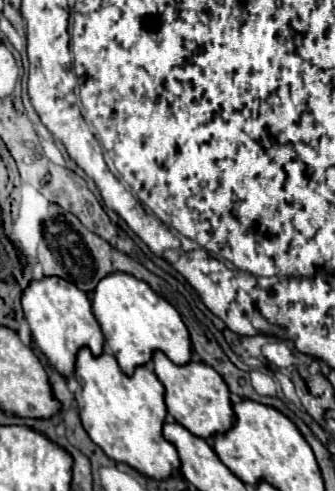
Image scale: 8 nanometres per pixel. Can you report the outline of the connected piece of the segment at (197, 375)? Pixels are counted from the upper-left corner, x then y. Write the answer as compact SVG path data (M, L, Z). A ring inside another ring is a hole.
M153 352L153 370L159 382L165 386L167 412L175 422L185 426L199 438L211 438L215 432L229 430L233 424L233 408L229 400L229 388L223 378L205 362L187 362L183 366L171 362L163 352Z

